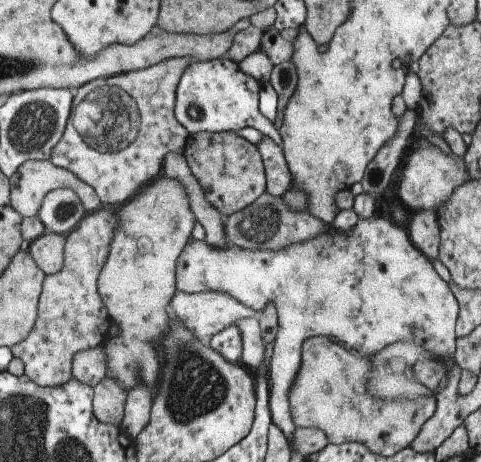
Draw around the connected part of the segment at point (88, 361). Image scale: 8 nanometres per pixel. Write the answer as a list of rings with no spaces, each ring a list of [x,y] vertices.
[[[103,344],[96,348],[80,351],[74,355],[72,363],[72,376],[82,384],[94,388],[104,380],[107,364]]]

